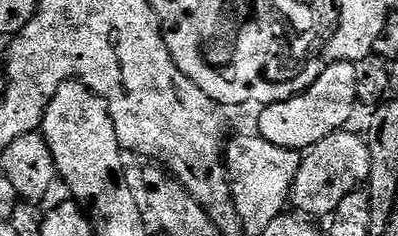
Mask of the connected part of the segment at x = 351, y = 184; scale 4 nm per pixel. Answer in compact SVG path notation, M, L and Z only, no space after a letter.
M337 132L324 138L303 159L300 175L292 185L291 201L301 215L320 220L323 214L335 215L337 208L348 196L361 189L372 176L372 148L356 134Z

